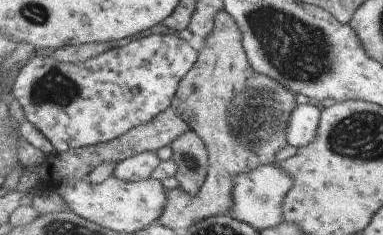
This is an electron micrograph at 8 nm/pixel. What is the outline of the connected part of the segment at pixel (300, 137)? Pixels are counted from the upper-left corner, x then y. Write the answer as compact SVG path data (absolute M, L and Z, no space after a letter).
M297 105L288 124L291 145L299 149L314 143L320 131L322 111L317 105Z

